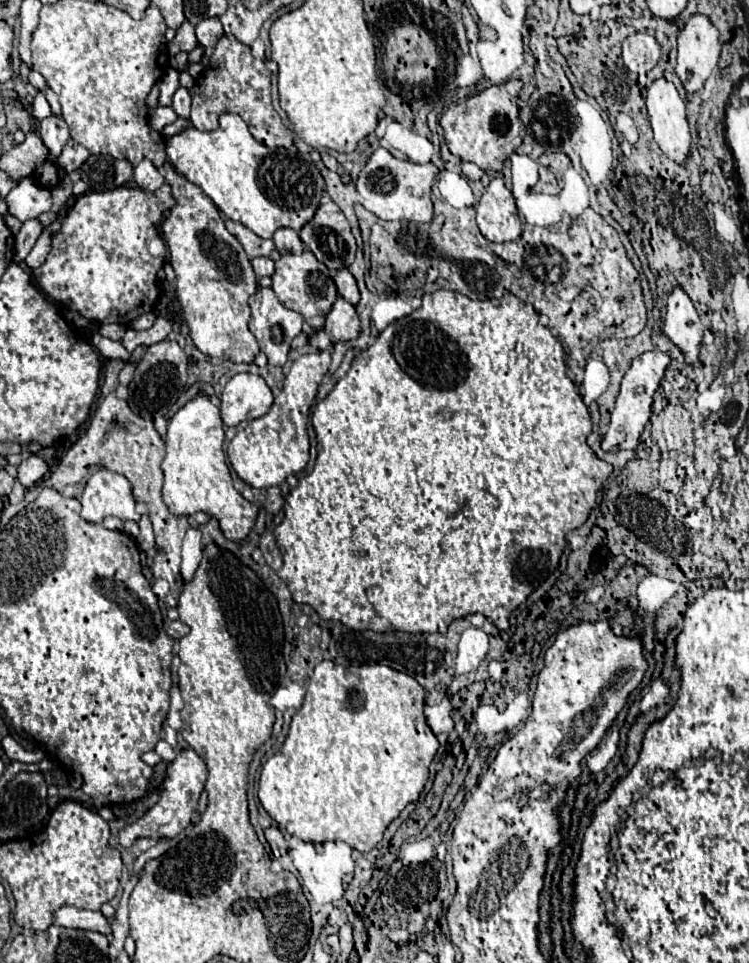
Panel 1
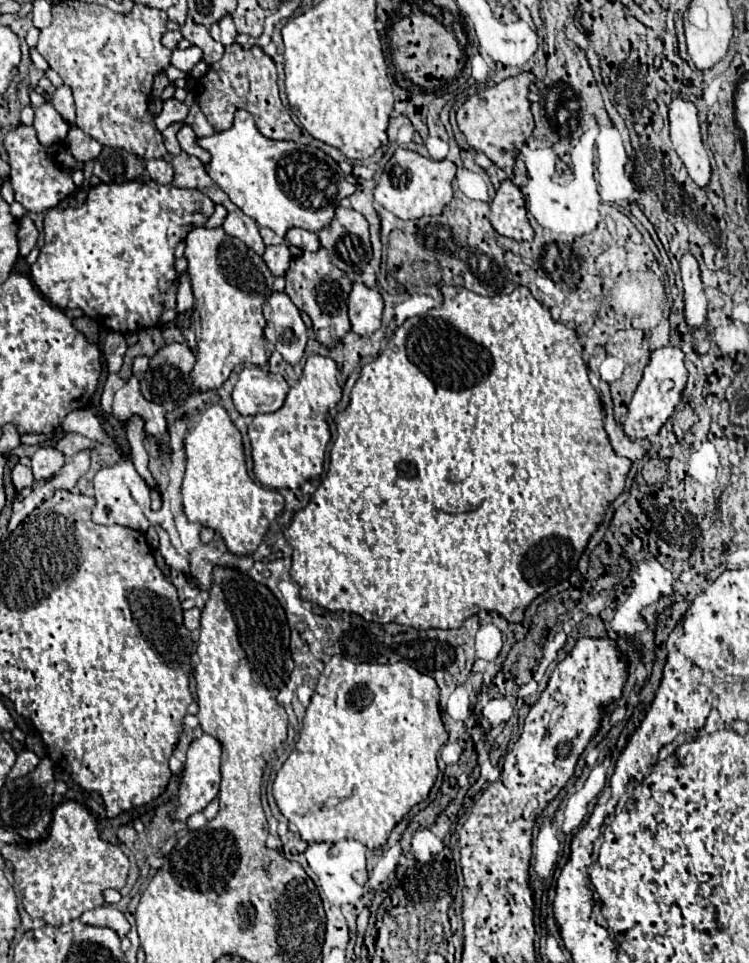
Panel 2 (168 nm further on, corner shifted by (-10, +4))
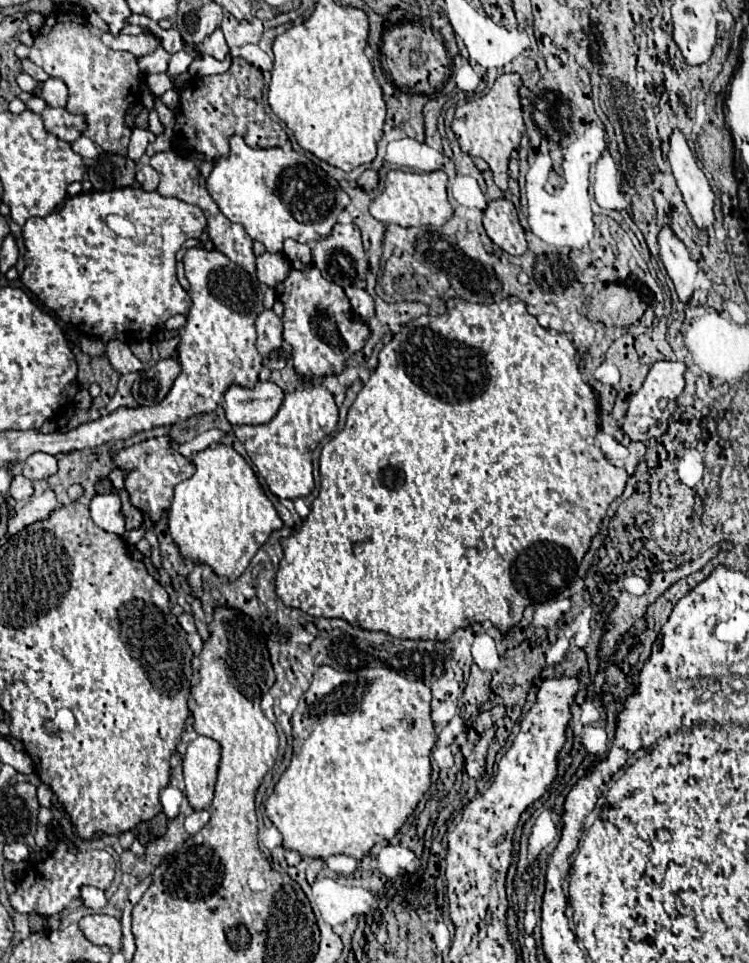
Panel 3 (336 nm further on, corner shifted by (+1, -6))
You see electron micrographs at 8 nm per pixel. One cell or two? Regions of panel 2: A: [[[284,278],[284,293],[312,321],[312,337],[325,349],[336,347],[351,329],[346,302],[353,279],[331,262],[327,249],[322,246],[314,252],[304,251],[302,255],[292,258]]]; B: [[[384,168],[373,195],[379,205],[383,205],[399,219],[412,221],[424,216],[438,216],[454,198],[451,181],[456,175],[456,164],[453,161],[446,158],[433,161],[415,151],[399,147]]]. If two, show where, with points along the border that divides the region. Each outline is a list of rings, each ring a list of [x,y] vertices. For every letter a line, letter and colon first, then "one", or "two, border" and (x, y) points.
A: one
B: one

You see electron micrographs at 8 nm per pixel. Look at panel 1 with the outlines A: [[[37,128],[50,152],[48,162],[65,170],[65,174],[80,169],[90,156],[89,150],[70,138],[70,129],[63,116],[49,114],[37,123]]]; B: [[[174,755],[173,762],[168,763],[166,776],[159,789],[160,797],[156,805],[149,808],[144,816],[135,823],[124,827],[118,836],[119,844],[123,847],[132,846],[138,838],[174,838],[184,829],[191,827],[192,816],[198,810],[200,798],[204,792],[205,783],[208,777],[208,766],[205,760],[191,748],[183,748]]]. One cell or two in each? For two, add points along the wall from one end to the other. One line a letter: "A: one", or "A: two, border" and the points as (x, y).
A: two, border (69, 137), (55, 158), (55, 164)
B: one

